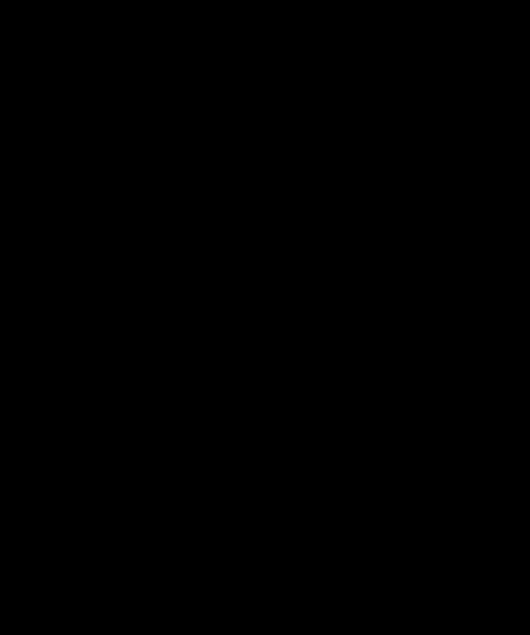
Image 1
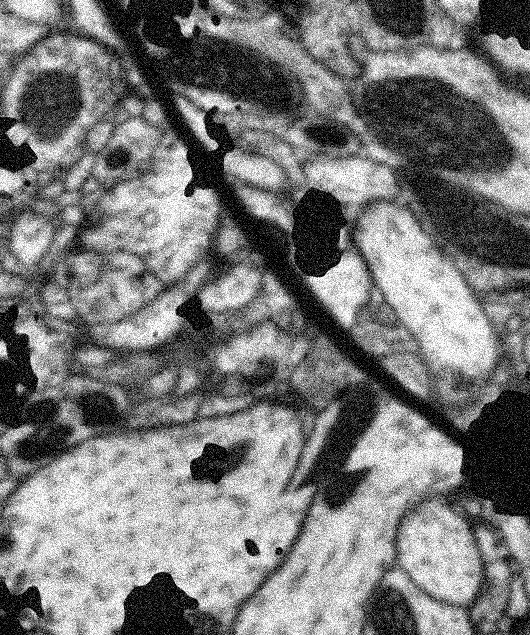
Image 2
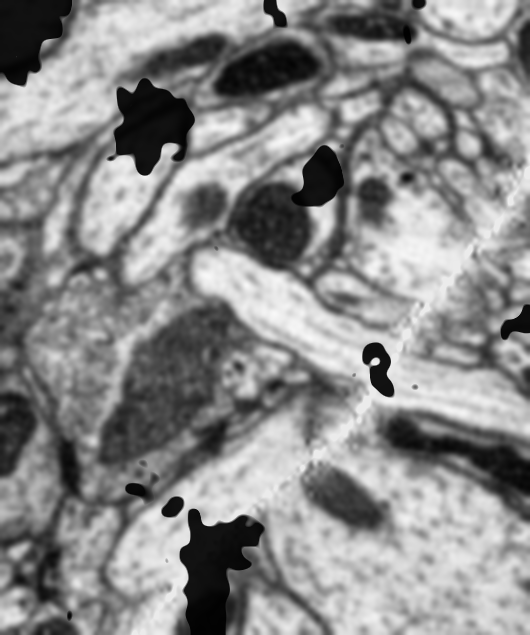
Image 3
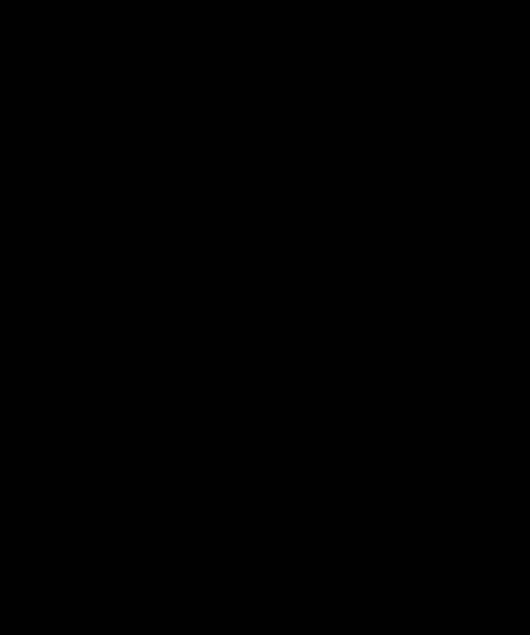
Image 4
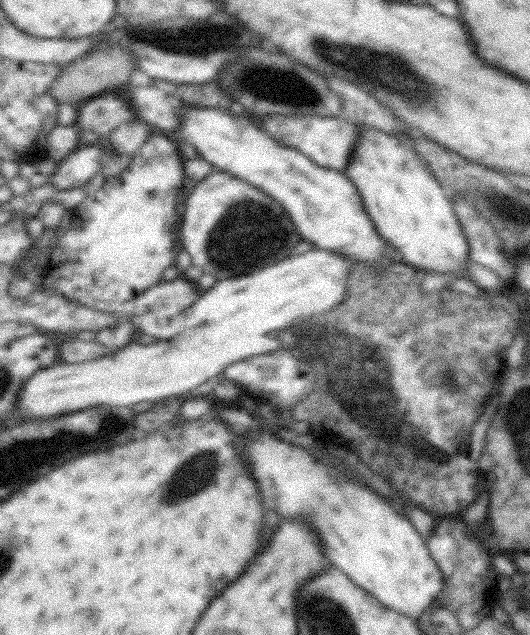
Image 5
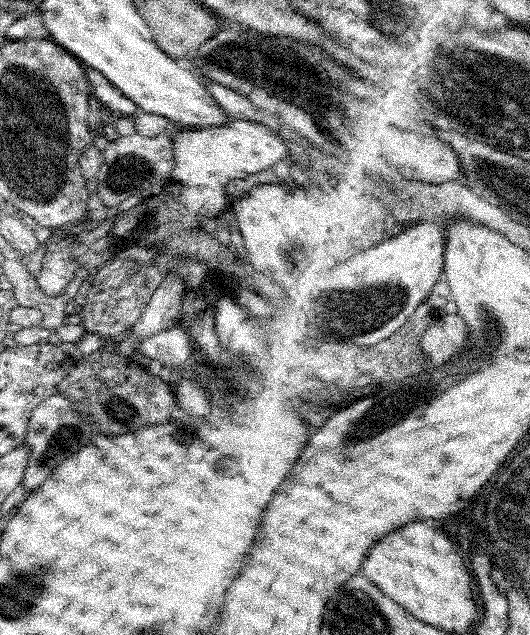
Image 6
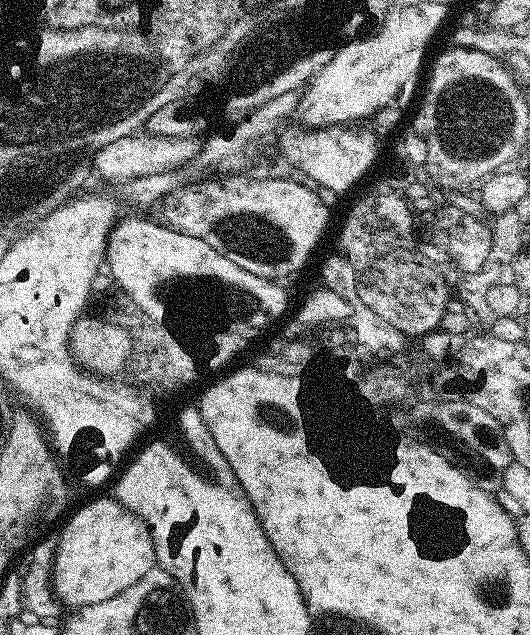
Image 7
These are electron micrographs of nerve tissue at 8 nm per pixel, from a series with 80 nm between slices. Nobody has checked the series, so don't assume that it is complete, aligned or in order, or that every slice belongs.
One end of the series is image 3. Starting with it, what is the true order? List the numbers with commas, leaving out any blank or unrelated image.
3, 5, 2, 7, 6

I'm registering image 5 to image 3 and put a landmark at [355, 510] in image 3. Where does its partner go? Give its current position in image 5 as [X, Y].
[164, 501]

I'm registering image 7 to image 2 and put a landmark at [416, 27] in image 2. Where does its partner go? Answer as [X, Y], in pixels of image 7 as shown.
[111, 0]

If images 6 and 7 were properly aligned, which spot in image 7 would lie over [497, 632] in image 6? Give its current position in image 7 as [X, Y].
[23, 608]

